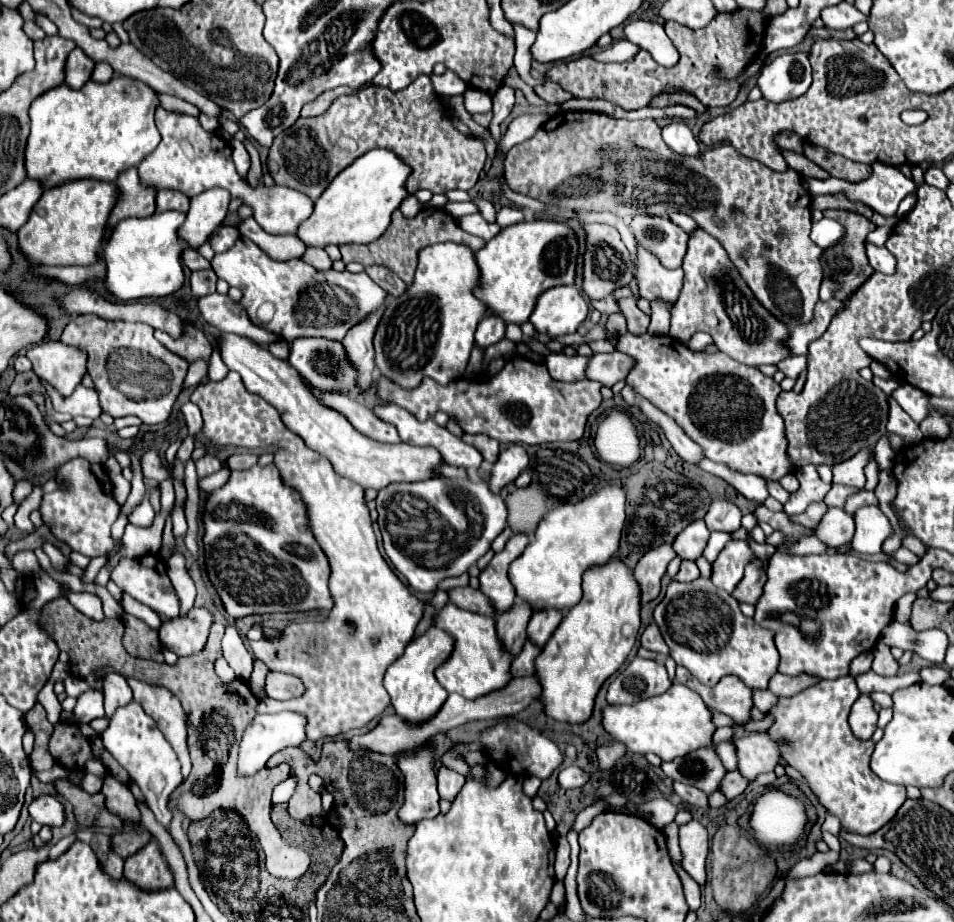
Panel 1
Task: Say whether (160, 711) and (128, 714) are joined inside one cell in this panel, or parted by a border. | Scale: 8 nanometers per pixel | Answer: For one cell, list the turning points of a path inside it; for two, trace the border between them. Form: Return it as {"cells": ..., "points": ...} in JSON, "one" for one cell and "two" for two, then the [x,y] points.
{"cells":"two","points":[[134,700],[141,704],[141,707],[144,707],[144,710],[155,720],[157,727],[171,744],[180,762]]}

